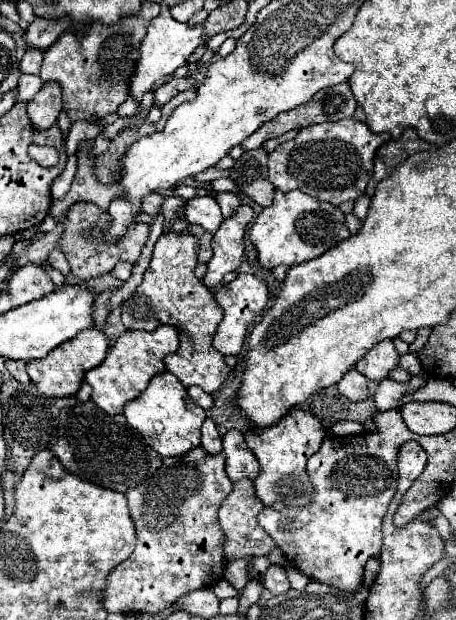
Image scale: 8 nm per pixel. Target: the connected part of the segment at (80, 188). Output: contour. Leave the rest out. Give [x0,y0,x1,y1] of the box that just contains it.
[50,139,124,221]

